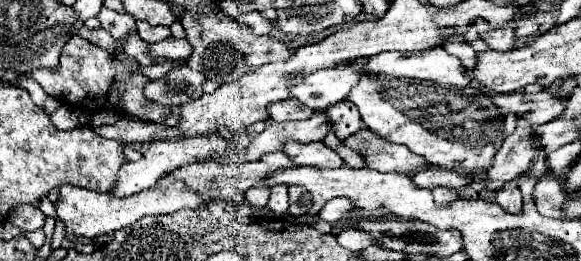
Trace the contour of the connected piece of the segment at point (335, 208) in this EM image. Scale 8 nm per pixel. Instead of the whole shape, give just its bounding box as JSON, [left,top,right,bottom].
[319,197,355,223]

